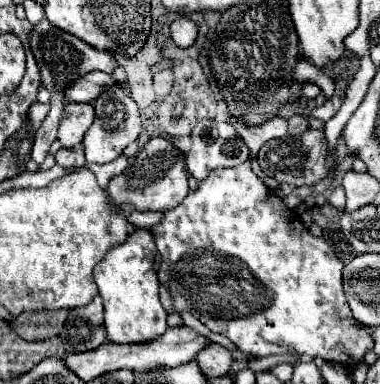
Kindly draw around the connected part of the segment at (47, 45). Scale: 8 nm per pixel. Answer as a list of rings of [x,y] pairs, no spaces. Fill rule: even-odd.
[[[43,19],[39,25],[33,27],[31,49],[33,49],[33,55],[35,55],[37,65],[41,69],[43,87],[51,93],[51,103],[49,103],[51,111],[45,117],[45,121],[41,123],[39,131],[35,133],[35,141],[33,141],[33,149],[31,149],[31,159],[41,165],[43,159],[45,159],[45,155],[47,155],[47,151],[49,151],[49,145],[57,139],[57,129],[59,129],[63,107],[65,107],[65,85],[69,85],[75,77],[81,77],[81,75],[85,75],[89,71],[113,73],[113,69],[117,67],[117,61],[113,59],[111,53],[99,51],[99,49],[87,45],[85,41],[77,39],[75,35],[69,35],[69,33],[53,27],[47,19]]]

